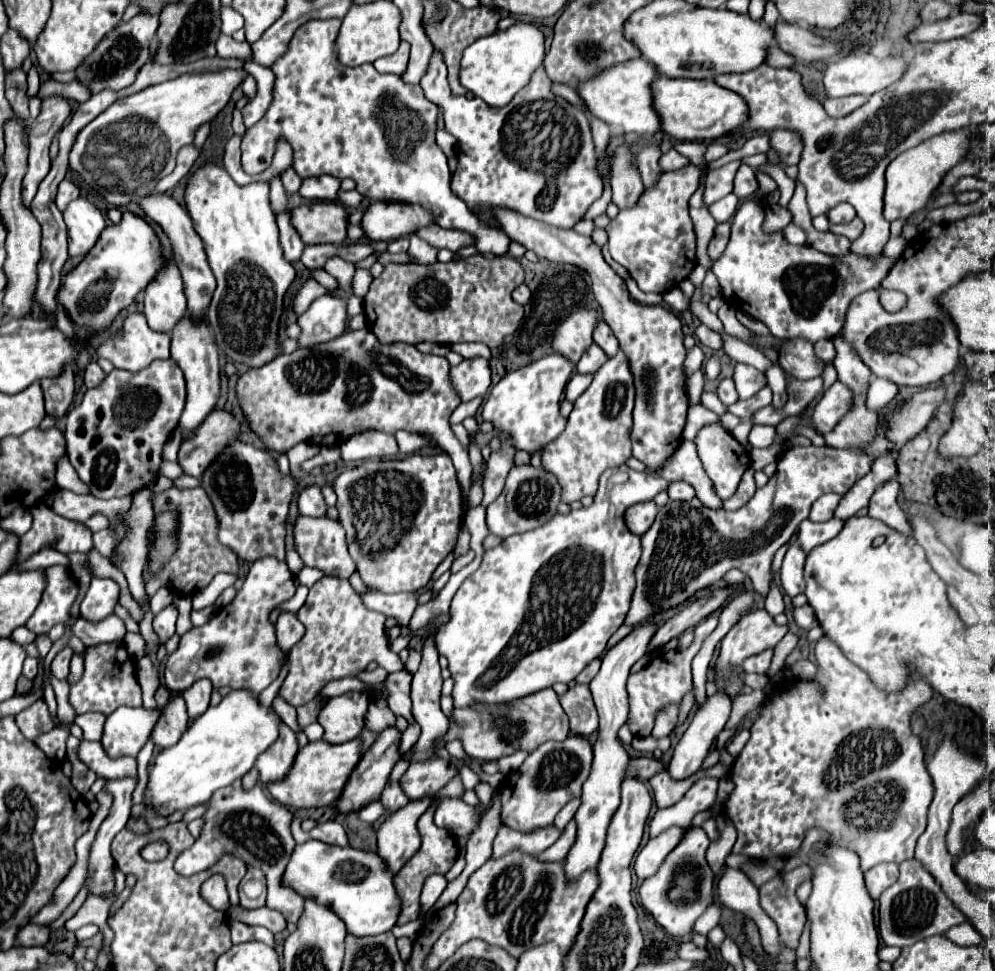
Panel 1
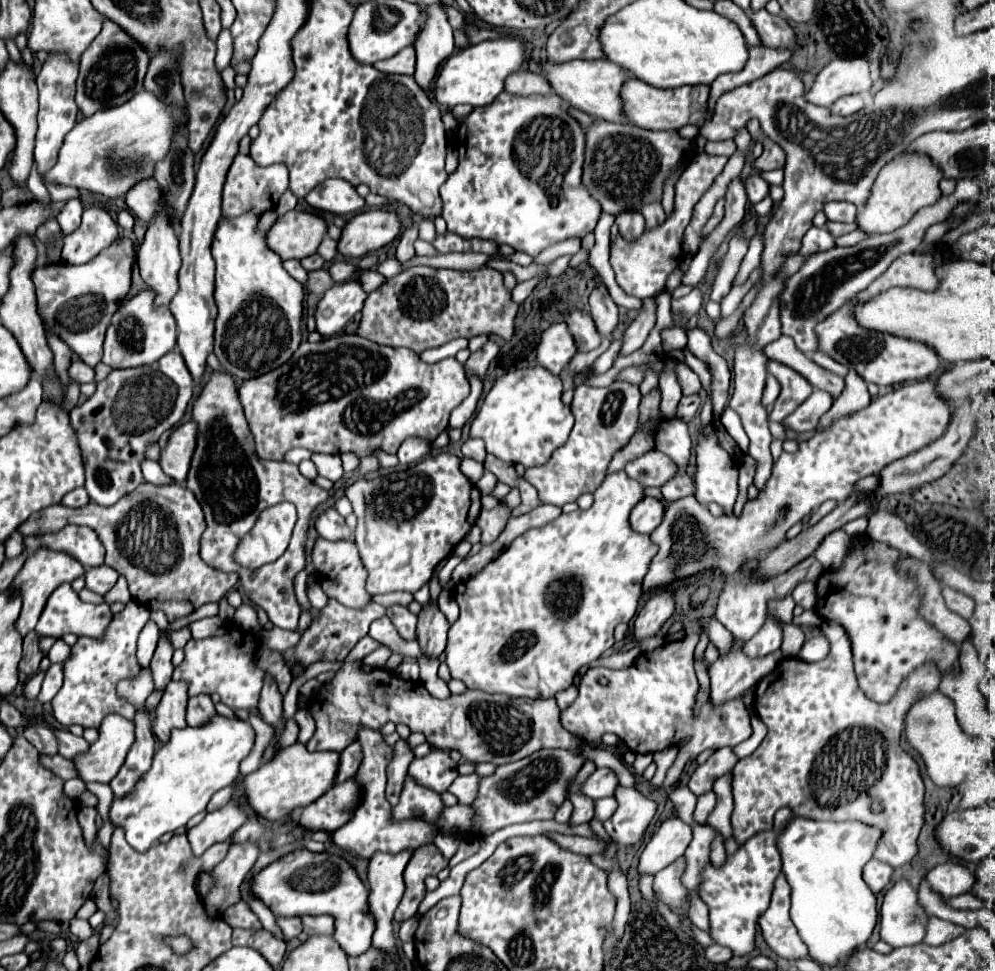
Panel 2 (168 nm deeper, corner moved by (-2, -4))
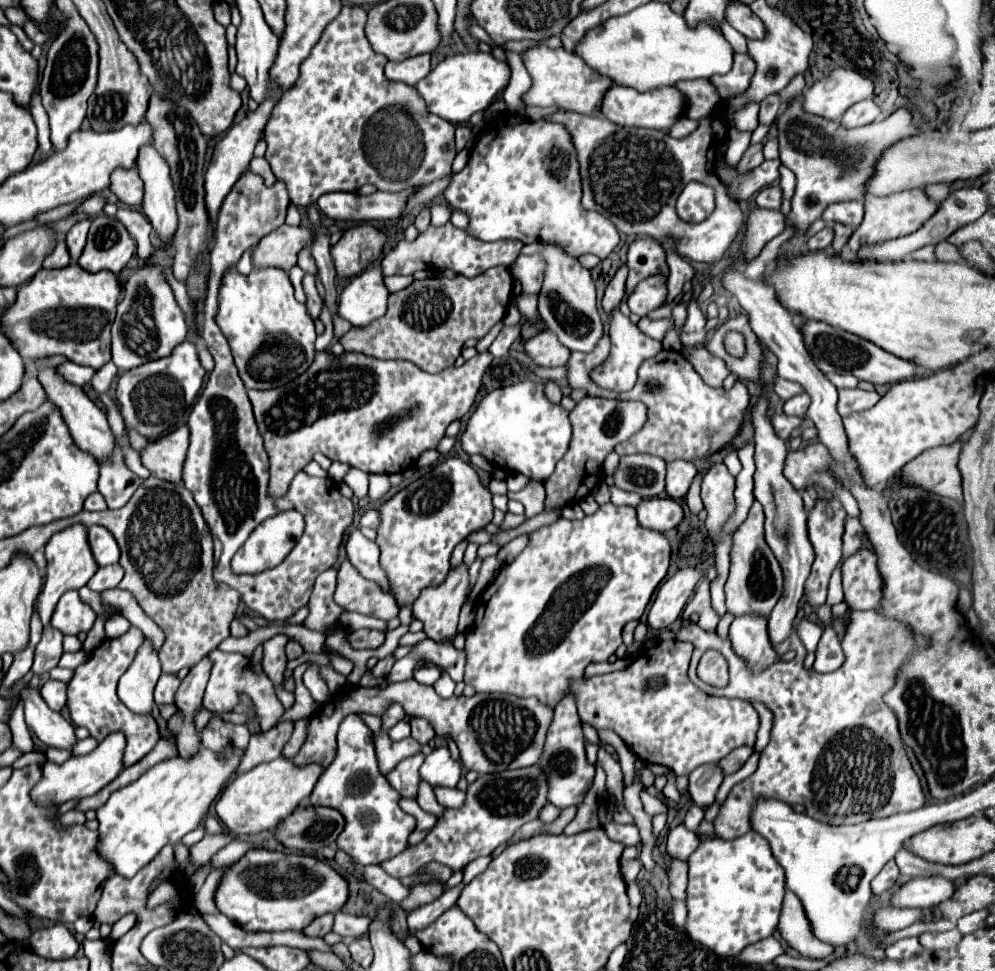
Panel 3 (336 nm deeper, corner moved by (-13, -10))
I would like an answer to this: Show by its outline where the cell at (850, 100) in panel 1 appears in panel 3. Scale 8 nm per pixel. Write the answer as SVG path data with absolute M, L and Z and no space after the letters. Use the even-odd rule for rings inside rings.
M867 98L867 100L861 100L857 104L853 104L853 108L849 108L849 112L845 112L841 116L841 126L843 128L855 128L855 126L865 126L869 122L873 122L877 116L881 114L879 106Z

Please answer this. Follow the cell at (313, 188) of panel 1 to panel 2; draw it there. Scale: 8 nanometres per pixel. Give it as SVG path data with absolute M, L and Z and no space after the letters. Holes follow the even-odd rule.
M342 180L322 182L310 194L306 194L306 202L318 210L328 210L332 214L350 214L360 212L364 208L364 198L356 194L356 188Z

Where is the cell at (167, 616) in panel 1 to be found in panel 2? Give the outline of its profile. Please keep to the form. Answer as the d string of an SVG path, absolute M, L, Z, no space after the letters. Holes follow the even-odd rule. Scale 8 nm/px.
M162 632L158 648L156 648L154 658L150 662L154 686L158 690L164 690L166 684L172 680L172 670L174 670L174 666L172 666L172 654L174 654L174 646L170 646L170 636L166 632Z

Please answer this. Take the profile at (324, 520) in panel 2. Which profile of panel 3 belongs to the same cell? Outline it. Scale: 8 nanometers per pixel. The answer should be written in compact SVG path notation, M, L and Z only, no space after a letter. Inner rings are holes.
M353 530L345 548L347 548L349 562L355 564L355 568L361 572L361 576L365 576L367 580L377 582L381 586L381 590L385 590L387 594L393 594L389 578L385 576L385 570L379 564L377 542L367 540L359 530Z

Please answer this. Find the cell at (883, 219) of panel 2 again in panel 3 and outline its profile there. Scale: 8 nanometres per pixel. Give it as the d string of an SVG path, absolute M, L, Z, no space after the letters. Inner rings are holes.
M921 188L895 192L895 194L889 194L889 196L883 196L883 198L865 196L865 218L855 228L855 232L849 238L847 246L849 246L849 250L853 254L857 254L859 248L865 246L865 244L877 244L877 242L885 242L885 240L907 236L907 234L915 232L917 228L921 228L935 214L935 210L937 210L937 206L925 196L925 192Z

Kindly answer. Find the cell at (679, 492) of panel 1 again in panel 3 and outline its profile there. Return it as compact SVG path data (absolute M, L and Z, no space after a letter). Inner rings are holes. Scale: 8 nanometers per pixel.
M685 460L669 462L667 464L667 478L665 478L667 496L671 496L673 500L685 498L695 474L697 474L697 468L693 462L685 462Z

